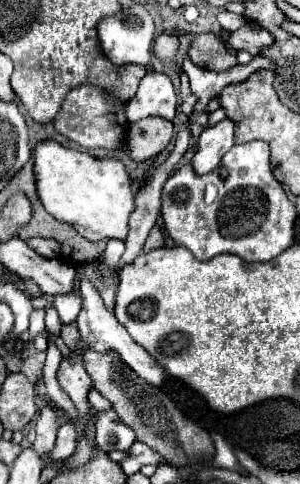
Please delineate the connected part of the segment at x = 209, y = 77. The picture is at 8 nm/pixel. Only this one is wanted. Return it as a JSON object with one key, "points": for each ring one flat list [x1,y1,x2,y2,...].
{"points":[[184,54,184,62,182,62,182,70,186,72,188,80,190,80,190,88,196,96,196,106,192,110,192,114,196,112,204,112,206,106,210,104,212,98,220,96,220,92,228,86,228,82,242,82,246,80,252,72,256,70,262,70,262,68,272,68,272,62,264,56,256,56,250,64,242,66,232,66,228,70,222,70,222,72,212,72,212,70,204,70,196,64,192,64,188,60,188,56]]}

